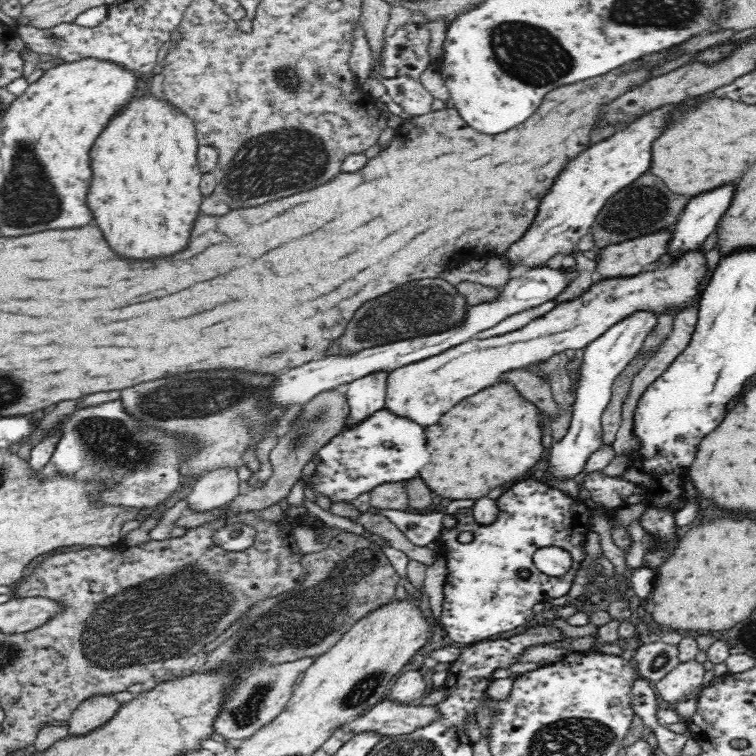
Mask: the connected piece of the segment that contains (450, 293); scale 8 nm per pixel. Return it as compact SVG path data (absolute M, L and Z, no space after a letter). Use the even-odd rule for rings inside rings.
M420 278L406 282L390 290L390 294L382 294L382 298L372 298L370 302L364 302L354 312L340 338L340 352L342 355L358 354L370 347L450 330L462 322L467 308L464 297L455 285L442 278Z

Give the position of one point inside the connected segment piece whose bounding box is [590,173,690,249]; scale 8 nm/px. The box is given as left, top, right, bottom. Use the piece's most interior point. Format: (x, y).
(646, 205)

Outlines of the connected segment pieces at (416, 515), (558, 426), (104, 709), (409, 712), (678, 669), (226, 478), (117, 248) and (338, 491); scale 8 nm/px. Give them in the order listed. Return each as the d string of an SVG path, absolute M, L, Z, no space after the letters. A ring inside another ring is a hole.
M454 500L445 510L435 507L428 511L382 510L390 522L405 534L414 546L426 546L436 542L441 533L445 515L451 515L458 508L471 508L476 500ZM438 508L438 510L436 510Z
M564 352L552 356L548 362L540 364L537 370L541 370L552 389L553 399L560 408L560 416L555 421L551 421L552 440L559 442L567 434L573 413L573 403L575 402L572 388L572 368L568 366Z
M98 693L88 698L74 710L68 721L70 735L80 736L102 726L114 716L120 706L113 694Z
M387 698L374 705L366 715L341 727L337 735L346 731L353 731L355 734L376 731L382 738L401 737L437 722L442 716L436 704L400 704Z
M695 658L680 661L672 672L653 684L664 705L676 705L694 696L704 686L704 665Z
M218 468L206 471L199 477L188 495L188 506L196 512L227 505L242 494L237 468Z
M149 96L114 118L96 140L90 152L94 180L86 200L110 250L118 258L142 262L186 250L202 202L194 125L169 102Z
M386 407L375 410L369 414L361 423L357 422L351 427L345 428L338 436L332 438L330 444L320 449L318 455L323 460L317 467L317 474L310 481L315 482L315 489L323 492L331 502L336 500L347 500L350 502L362 492L370 492L376 486L384 483L407 481L422 470L424 464L428 464L430 452L426 442L425 427L417 422L400 416Z

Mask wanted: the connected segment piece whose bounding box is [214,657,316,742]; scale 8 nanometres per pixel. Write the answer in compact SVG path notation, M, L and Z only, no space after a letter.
M304 657L295 661L282 664L261 663L241 673L241 682L231 693L231 700L227 701L224 711L217 717L214 729L227 740L242 741L258 732L258 729L270 724L278 714L285 710L295 686L301 679L301 675L309 670L316 662L316 657Z

